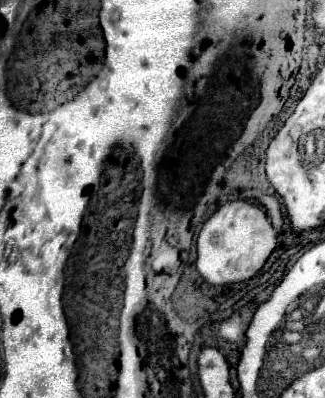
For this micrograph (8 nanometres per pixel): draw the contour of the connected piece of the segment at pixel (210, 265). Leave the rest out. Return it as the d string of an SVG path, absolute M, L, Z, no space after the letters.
M246 200L222 204L204 224L198 234L196 268L210 284L234 284L252 278L276 248L276 230L264 210Z

